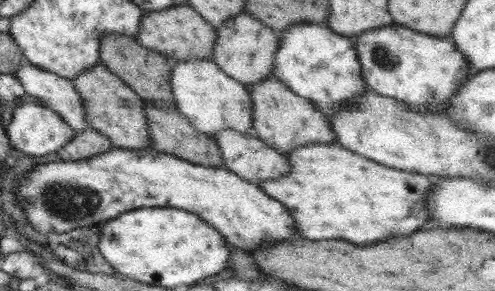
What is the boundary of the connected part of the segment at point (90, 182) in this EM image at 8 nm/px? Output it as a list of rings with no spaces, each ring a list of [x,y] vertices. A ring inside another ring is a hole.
[[[113,147],[108,152],[84,160],[72,161],[64,157],[52,164],[32,166],[30,173],[19,179],[17,187],[17,200],[28,217],[28,224],[42,234],[66,233],[78,228],[104,224],[125,212],[142,207],[177,208],[197,214],[226,238],[227,245],[249,254],[258,251],[258,248],[266,250],[276,242],[284,242],[294,232],[292,216],[285,206],[264,193],[257,183],[240,178],[226,166],[202,166],[154,148]]]

